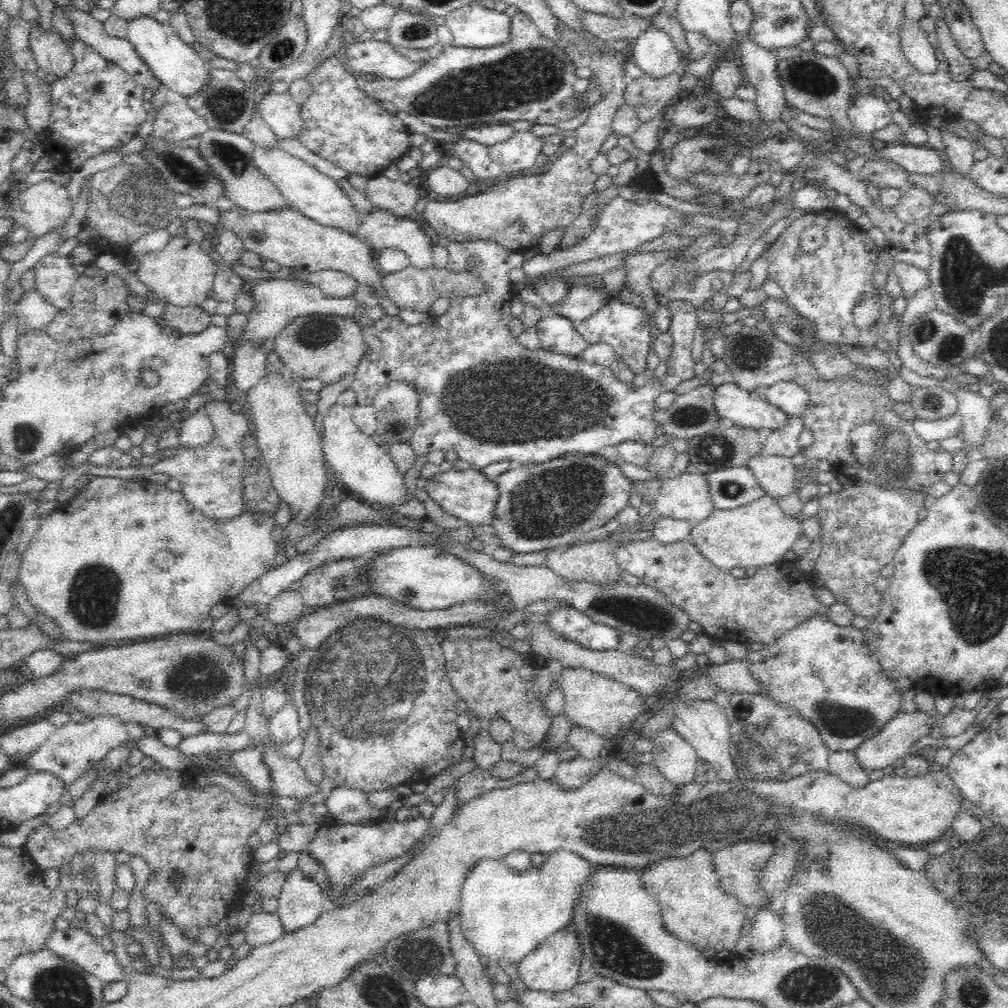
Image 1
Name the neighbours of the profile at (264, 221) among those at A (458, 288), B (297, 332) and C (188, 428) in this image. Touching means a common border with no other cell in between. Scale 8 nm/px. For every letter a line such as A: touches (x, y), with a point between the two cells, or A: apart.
A: touches (386, 296)
B: apart
C: apart

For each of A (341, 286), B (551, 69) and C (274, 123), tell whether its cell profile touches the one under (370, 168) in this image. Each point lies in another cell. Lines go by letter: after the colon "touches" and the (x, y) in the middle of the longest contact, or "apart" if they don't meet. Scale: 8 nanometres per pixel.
A: apart
B: touches (365, 92)
C: touches (303, 123)

